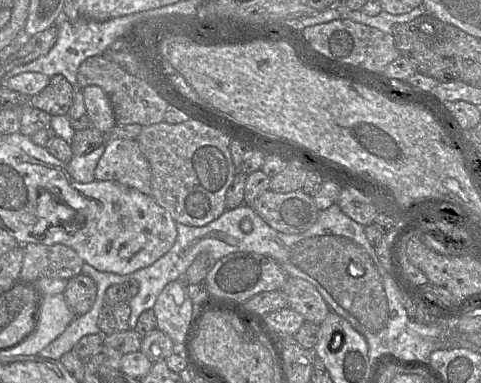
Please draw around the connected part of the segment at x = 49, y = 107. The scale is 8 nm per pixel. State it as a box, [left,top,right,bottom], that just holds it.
[29,75,73,116]

